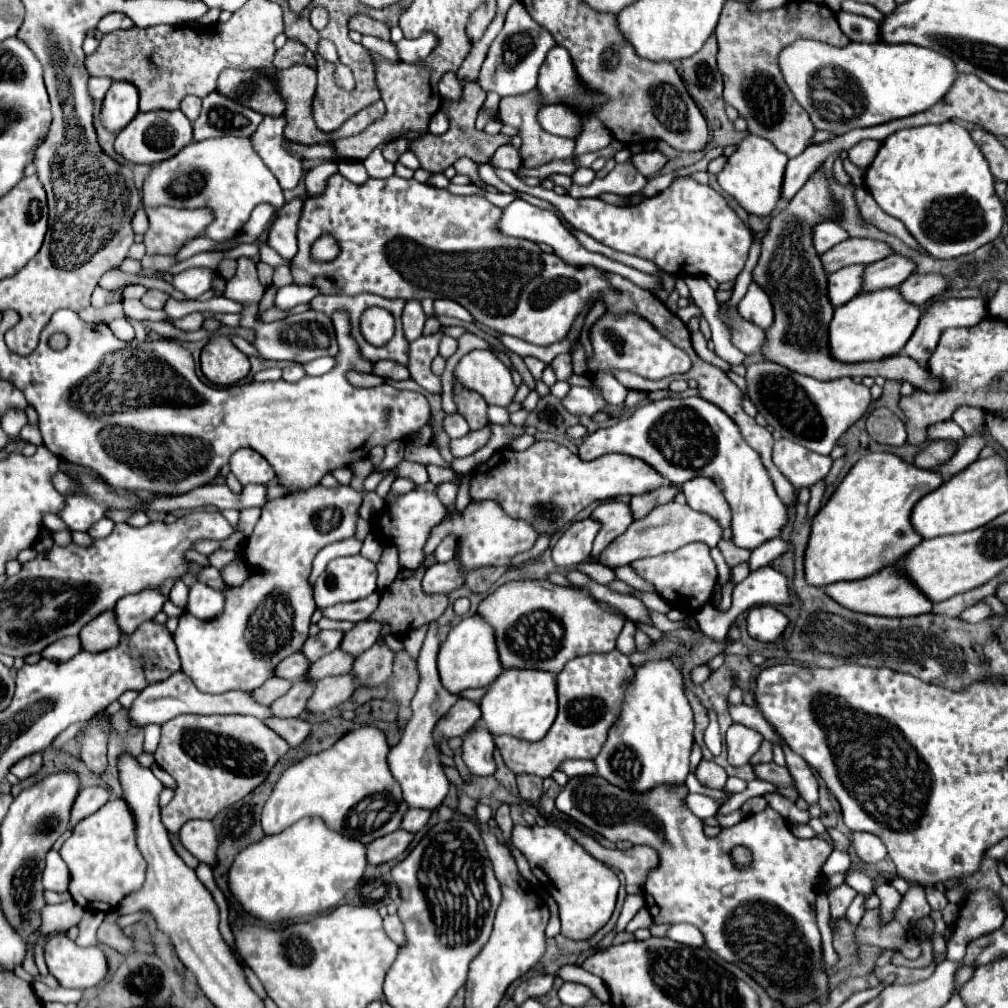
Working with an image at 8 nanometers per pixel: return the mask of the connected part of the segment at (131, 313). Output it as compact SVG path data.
M129 299L122 302L125 314L134 320L150 320L150 321L167 321L168 317L163 309L150 310L147 309L140 300Z

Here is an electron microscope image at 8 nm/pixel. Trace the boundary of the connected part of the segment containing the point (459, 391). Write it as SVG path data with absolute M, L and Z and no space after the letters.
M453 379L453 401L457 405L457 411L467 421L471 421L471 429L481 429L487 423L487 403L479 393L463 387L459 379Z

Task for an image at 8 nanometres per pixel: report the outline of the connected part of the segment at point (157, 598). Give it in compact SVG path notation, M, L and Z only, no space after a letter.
M141 591L135 595L125 595L115 605L115 619L123 635L131 635L141 623L153 619L167 599L159 591Z

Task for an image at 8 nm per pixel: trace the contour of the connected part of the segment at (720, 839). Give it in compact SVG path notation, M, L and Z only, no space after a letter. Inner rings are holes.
M595 773L595 775L571 777L571 779L567 781L567 785L563 787L563 791L559 793L559 797L557 797L557 801L555 801L555 807L557 807L561 813L565 813L567 817L571 817L573 821L577 821L577 823L581 823L583 827L587 827L589 831L603 835L603 837L609 839L611 843L631 841L633 845L641 845L643 841L647 841L647 845L655 849L659 863L657 863L655 869L649 871L647 881L645 881L645 887L643 887L643 891L645 891L645 903L647 903L647 909L649 909L649 913L651 913L651 917L653 917L653 923L671 923L671 925L673 925L673 923L691 923L691 925L699 927L699 931L701 931L703 937L705 937L705 945L707 945L713 953L717 953L721 959L725 959L725 961L735 963L737 967L741 967L745 973L749 973L749 975L769 993L771 999L775 999L777 1003L783 1003L785 1007L797 1007L797 1005L801 1005L801 1003L807 1003L807 1001L817 999L817 997L823 995L825 989L827 989L827 975L823 973L823 967L821 967L821 959L823 959L823 955L821 955L821 935L819 935L819 927L817 927L817 919L815 919L815 899L817 899L817 893L815 893L813 887L817 885L821 867L823 867L823 863L827 861L827 857L831 855L833 845L831 845L827 839L823 839L823 837L813 837L813 839L799 839L799 837L795 837L795 835L791 833L791 829L787 827L787 821L785 821L777 811L773 811L771 807L767 807L767 809L761 811L761 813L747 815L743 821L739 821L739 823L733 825L733 827L721 829L721 833L719 833L717 837L705 837L702 820L699 819L699 817L695 817L695 815L691 813L691 809L687 807L687 801L685 801L687 795L689 795L689 789L687 789L685 783L675 785L675 787L673 787L673 785L659 785L659 787L653 787L653 789L649 789L649 791L641 791L641 793L639 793L639 791L629 791L629 789L615 787L615 785L611 785L609 781L605 781L601 775ZM731 849L733 849L733 861L731 861ZM751 853L753 853L753 863L751 863ZM733 863L735 863L739 869L745 869L745 867L751 863L751 869L747 869L747 871L737 871Z

